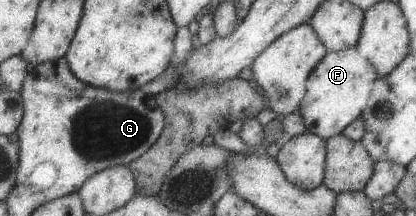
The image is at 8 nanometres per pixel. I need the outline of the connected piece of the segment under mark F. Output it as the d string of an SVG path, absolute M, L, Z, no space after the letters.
M353 46L337 52L327 51L326 56L310 71L305 82L305 96L301 98L298 110L307 133L327 140L338 136L345 126L360 117L373 82L378 77L369 70L369 62L357 62L353 56Z

